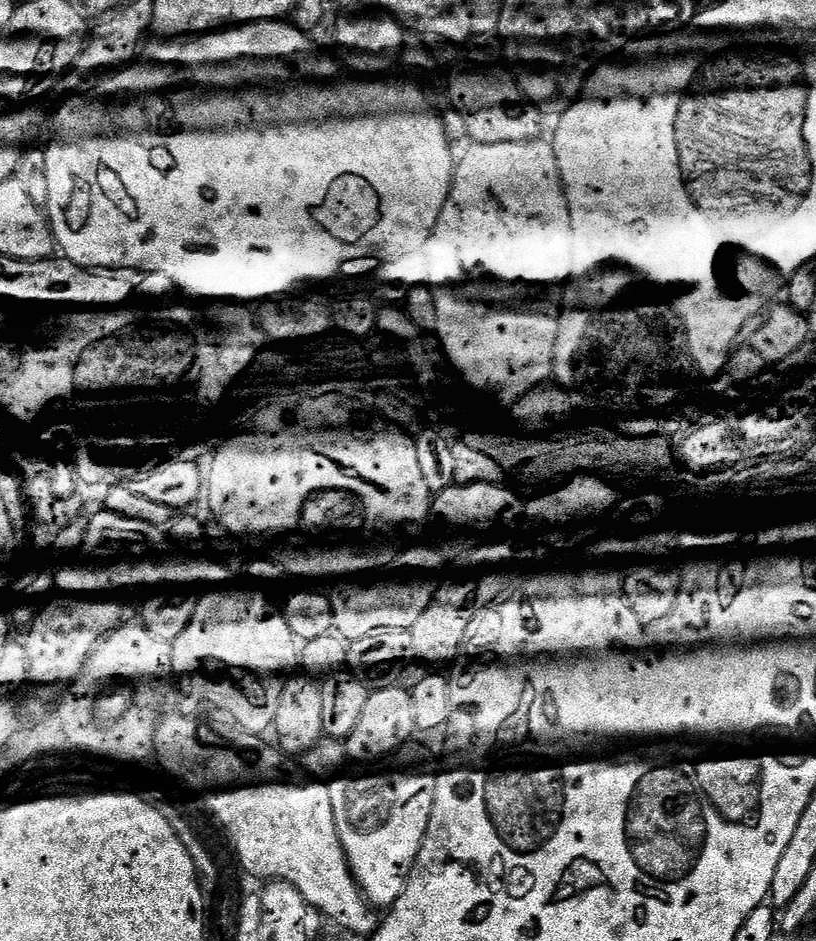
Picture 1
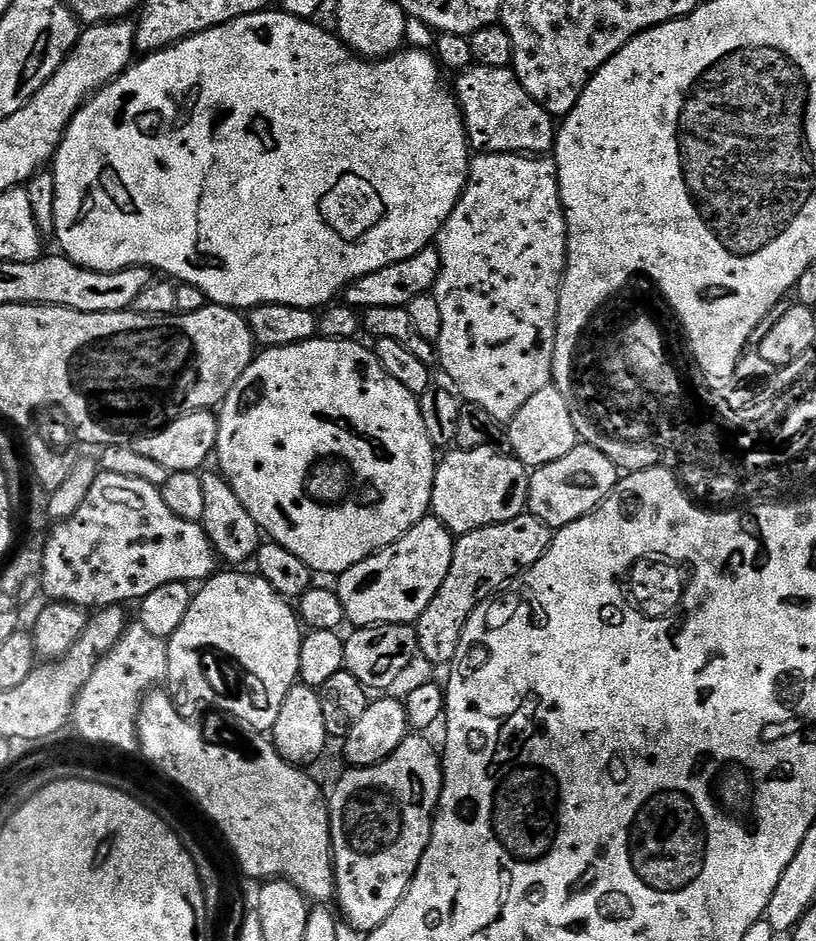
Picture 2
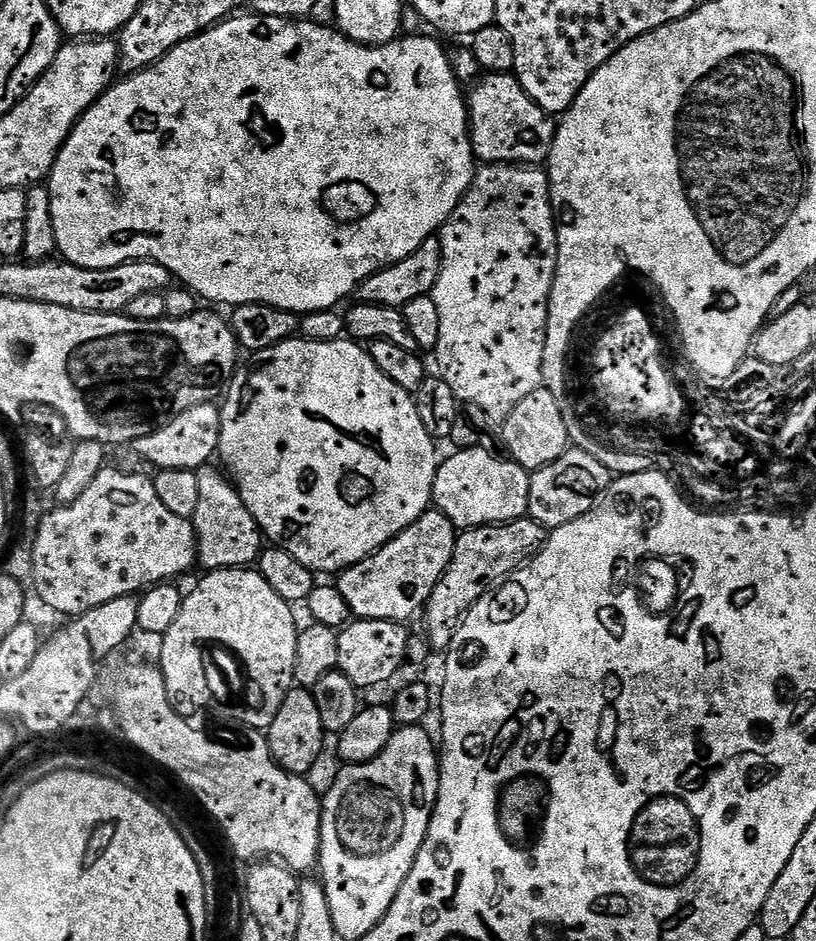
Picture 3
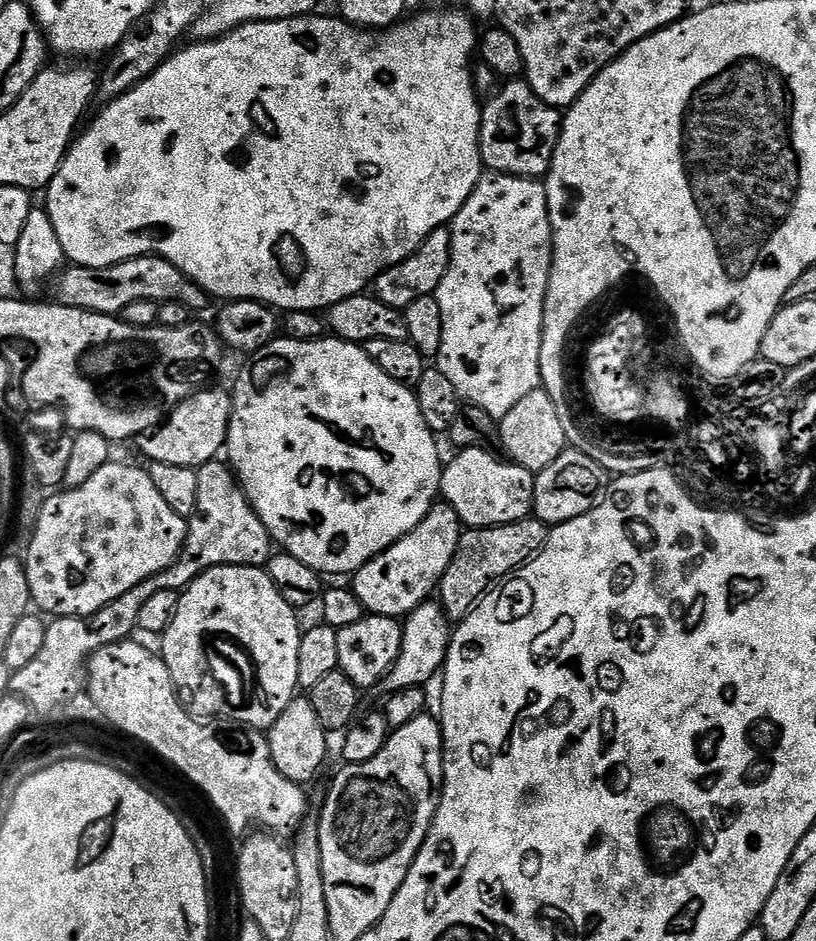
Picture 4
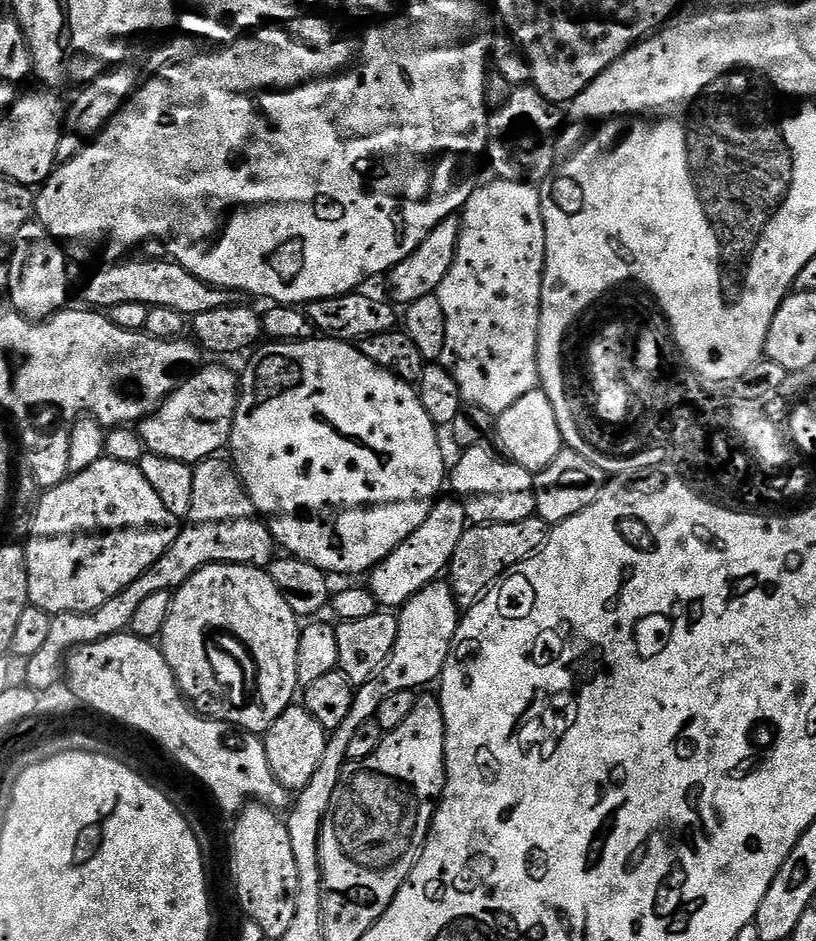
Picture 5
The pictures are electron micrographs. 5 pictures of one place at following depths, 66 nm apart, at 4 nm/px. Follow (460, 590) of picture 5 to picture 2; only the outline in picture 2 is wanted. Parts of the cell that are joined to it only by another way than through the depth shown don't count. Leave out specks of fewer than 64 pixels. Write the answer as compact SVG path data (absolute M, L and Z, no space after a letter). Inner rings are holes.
M525 514L510 518L510 522L456 536L446 582L438 586L438 594L434 594L430 606L426 606L426 610L422 610L420 617L414 621L419 655L425 656L432 664L451 665L452 659L456 657L458 642L462 638L462 630L472 611L532 568L534 562L538 562L538 558L546 554L553 535L554 529L549 524L542 522L537 516Z

